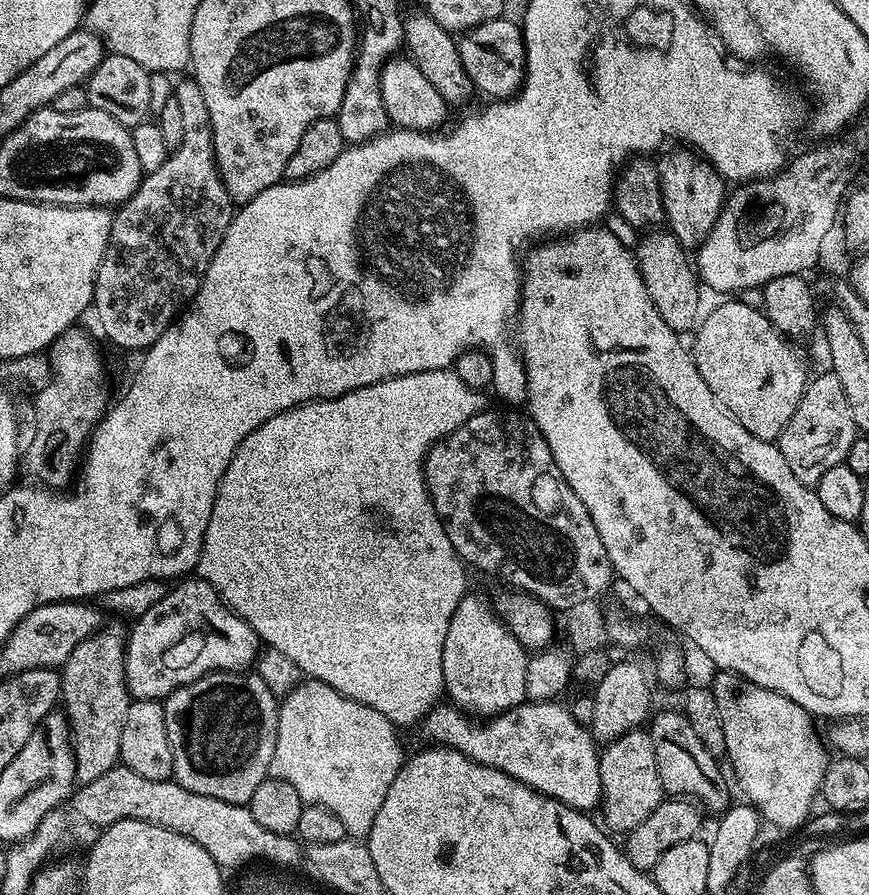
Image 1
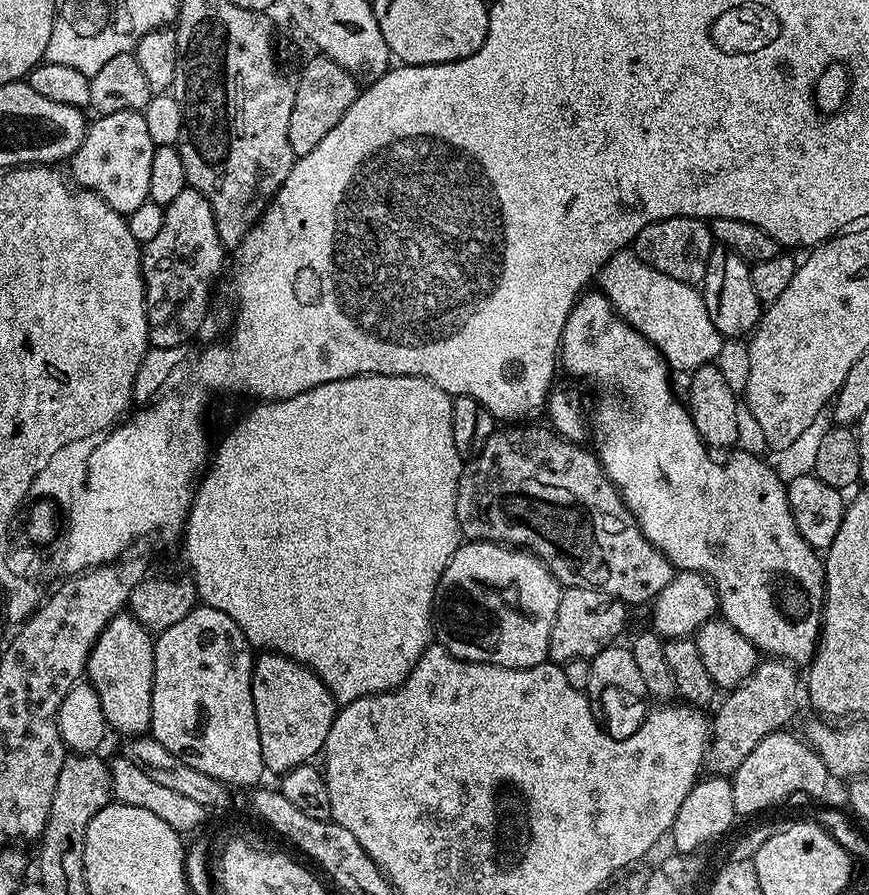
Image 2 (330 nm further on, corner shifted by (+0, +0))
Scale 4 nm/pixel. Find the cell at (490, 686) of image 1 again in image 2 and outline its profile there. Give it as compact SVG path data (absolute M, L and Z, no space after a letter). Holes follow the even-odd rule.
M488 540L461 543L454 558L450 558L434 594L435 639L460 660L503 668L533 668L548 660L550 630L554 626L561 591L562 585L550 574L548 567L527 550L492 544Z

